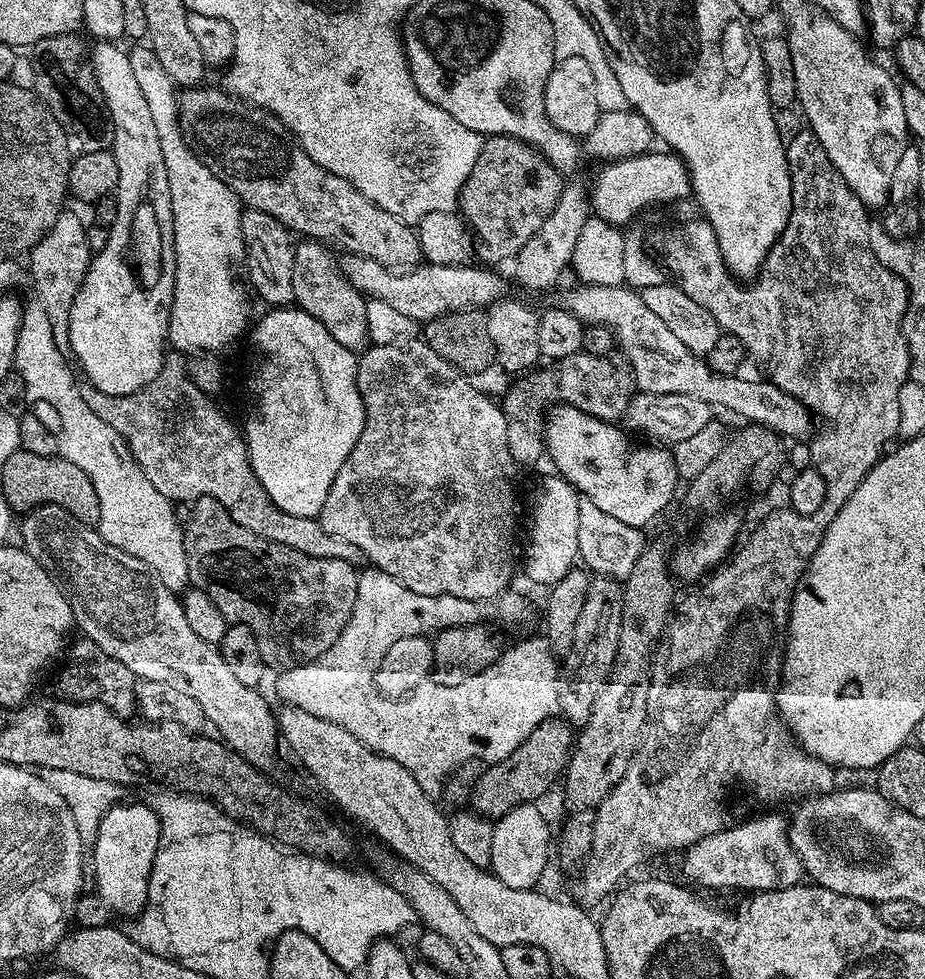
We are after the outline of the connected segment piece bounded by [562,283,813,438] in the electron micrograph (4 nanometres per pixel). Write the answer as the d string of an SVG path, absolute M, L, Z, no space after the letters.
M577 283L576 288L572 288L565 294L562 300L562 307L570 314L579 318L581 324L597 324L614 334L619 351L628 360L632 370L632 378L635 387L642 392L650 394L690 394L702 398L702 402L715 406L717 409L725 408L728 412L737 412L740 416L745 416L745 421L758 423L769 430L778 433L781 437L802 438L809 434L812 428L811 409L800 400L786 395L784 391L769 380L743 380L743 375L721 376L714 374L713 369L697 353L686 350L682 342L650 306L646 306L643 295L639 291L628 286L600 286L598 284Z

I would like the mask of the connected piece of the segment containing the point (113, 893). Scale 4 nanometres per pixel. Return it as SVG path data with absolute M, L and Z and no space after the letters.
M124 804L109 810L90 850L90 872L96 875L95 895L112 908L113 913L135 918L148 901L148 883L160 841L160 820L144 804Z

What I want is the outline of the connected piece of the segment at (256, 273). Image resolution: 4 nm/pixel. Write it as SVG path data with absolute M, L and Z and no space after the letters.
M245 207L241 214L244 239L243 255L248 256L248 276L256 292L268 306L288 306L296 299L294 294L294 254L296 244L293 233L278 218L257 208Z

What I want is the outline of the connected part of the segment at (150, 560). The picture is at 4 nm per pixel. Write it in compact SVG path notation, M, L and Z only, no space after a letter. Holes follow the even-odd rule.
M35 306L36 308L32 308L28 313L26 311L22 316L22 323L20 325L20 333L18 334L18 338L16 339L16 359L14 361L15 371L18 371L22 374L22 382L26 382L26 394L28 395L29 401L35 402L36 400L40 404L45 404L46 407L49 408L50 411L56 412L80 412L80 416L64 416L60 420L60 428L59 431L56 432L56 450L58 455L64 459L66 462L74 462L74 466L78 466L78 470L82 470L82 474L86 474L86 478L90 478L90 482L94 486L94 494L98 494L98 510L100 511L100 522L98 525L98 531L100 537L104 541L107 542L110 546L114 546L115 548L120 548L123 552L128 552L134 558L138 558L138 562L142 562L151 572L157 576L161 580L165 586L167 586L172 592L177 594L183 593L185 589L189 587L190 581L188 579L188 563L186 562L186 550L184 549L184 530L182 527L182 520L179 520L176 517L176 512L174 509L173 501L167 500L162 494L158 494L158 490L154 490L154 486L150 486L150 482L144 477L144 471L139 468L132 459L131 455L122 447L122 441L120 439L119 434L117 434L110 425L106 422L102 422L102 418L98 418L98 414L94 414L90 411L89 408L86 408L86 401L80 397L80 388L78 387L78 383L76 384L76 376L77 373L74 371L73 365L69 363L67 364L64 361L64 356L60 353L60 348L56 345L56 336L52 333L52 324L48 321L48 316L43 307ZM56 392L61 396L62 399L60 401L56 401Z

